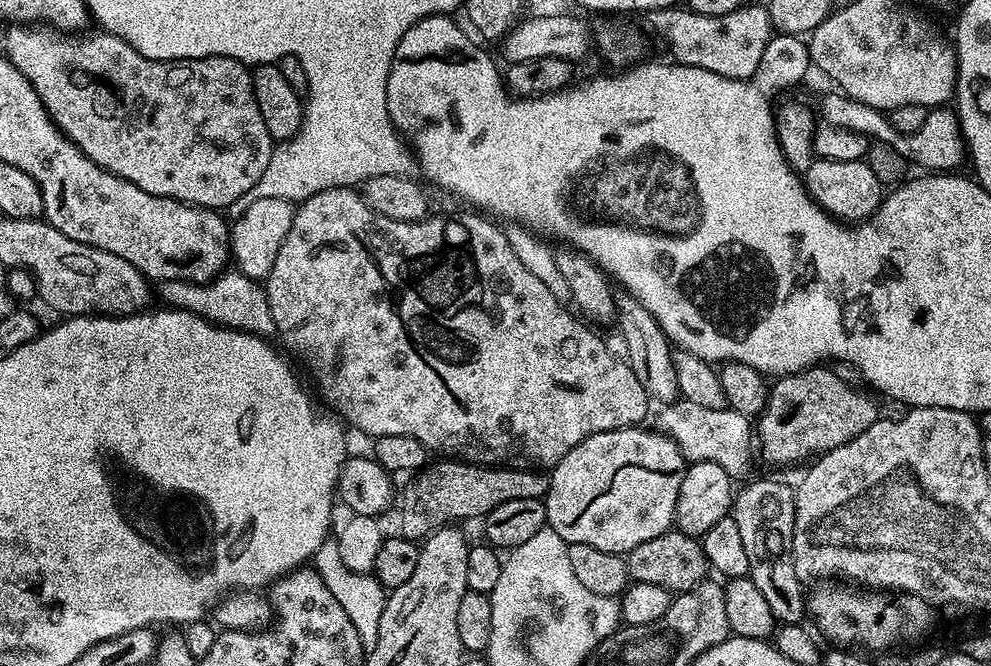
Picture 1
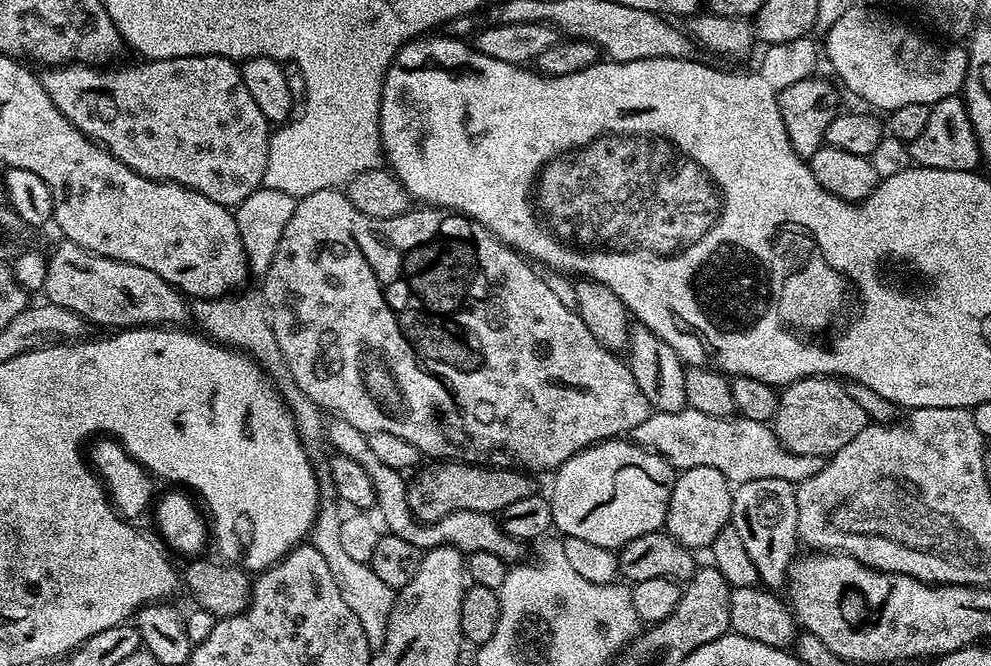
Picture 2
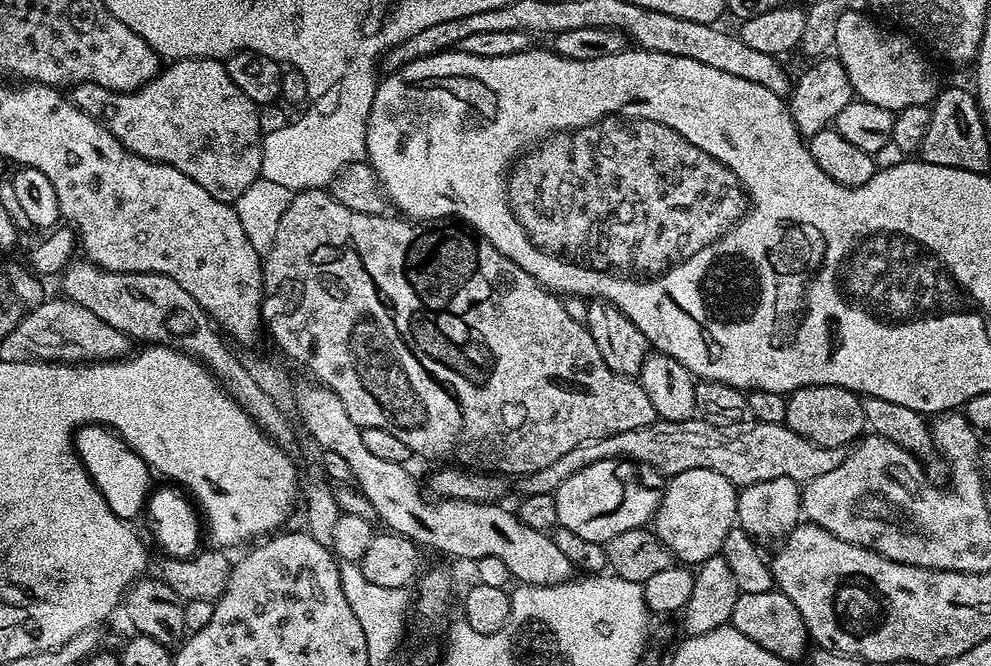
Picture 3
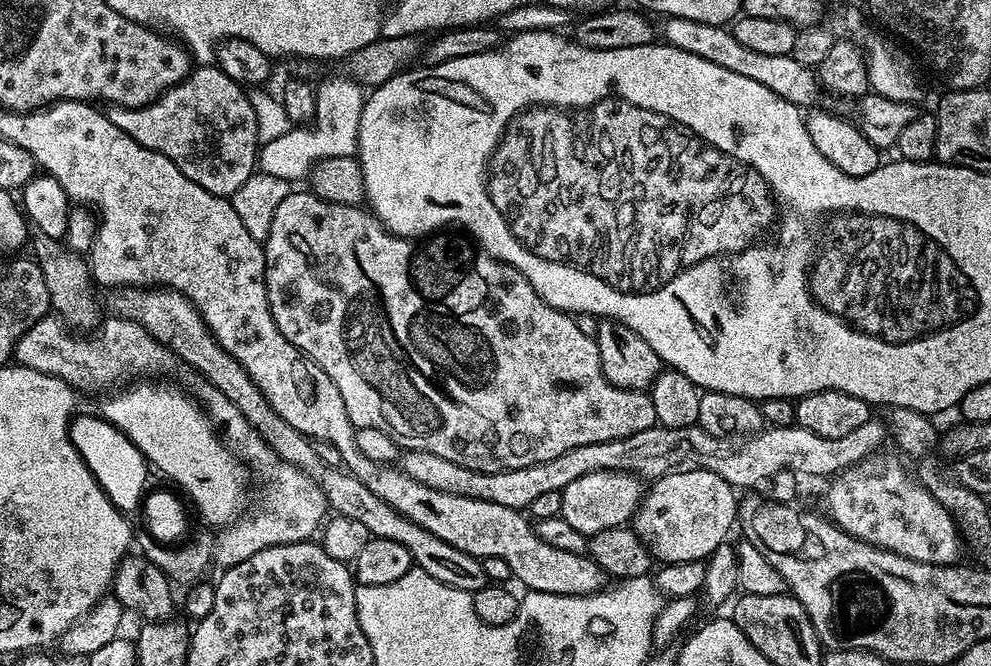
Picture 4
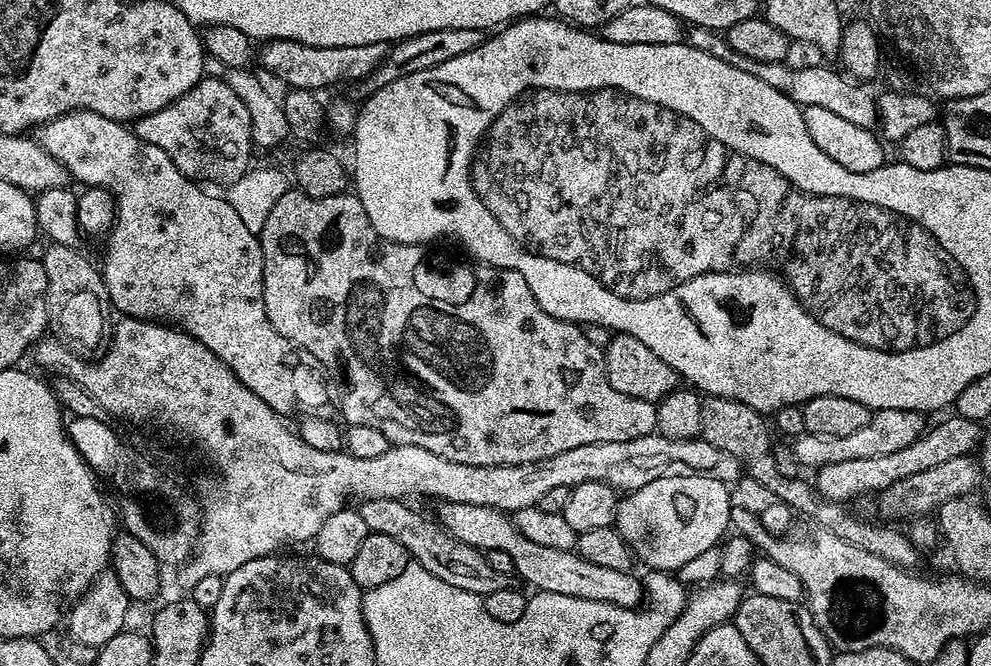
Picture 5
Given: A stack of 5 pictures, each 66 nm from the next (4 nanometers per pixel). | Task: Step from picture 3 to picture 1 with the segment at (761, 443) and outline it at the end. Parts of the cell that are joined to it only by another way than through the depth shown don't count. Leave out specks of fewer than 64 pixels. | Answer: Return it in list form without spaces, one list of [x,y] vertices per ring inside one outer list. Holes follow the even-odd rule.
[[[677,398],[665,403],[664,408],[656,416],[655,431],[669,436],[682,450],[685,461],[714,462],[714,466],[722,466],[728,475],[739,478],[754,460],[754,424],[749,417],[736,412],[730,407],[722,410],[710,410],[697,406],[695,402]]]

